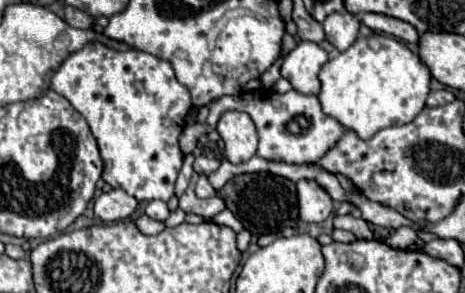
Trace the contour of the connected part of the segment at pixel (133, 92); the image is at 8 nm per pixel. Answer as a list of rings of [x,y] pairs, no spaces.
[[[94,41],[72,53],[60,65],[60,69],[52,77],[52,89],[64,95],[74,105],[74,109],[88,121],[92,135],[98,141],[100,157],[104,163],[102,179],[108,185],[112,185],[114,189],[124,189],[138,201],[160,199],[168,203],[170,197],[174,197],[174,181],[184,159],[178,137],[186,125],[186,115],[192,107],[192,101],[188,89],[176,81],[168,61],[136,49],[114,51]]]

